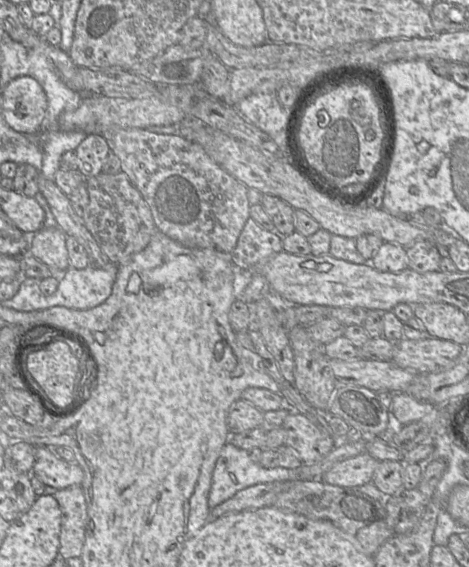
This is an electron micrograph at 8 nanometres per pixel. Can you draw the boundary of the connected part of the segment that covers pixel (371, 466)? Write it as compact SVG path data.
M364 451L333 465L322 475L321 480L344 488L359 487L372 482L378 464L378 460Z

